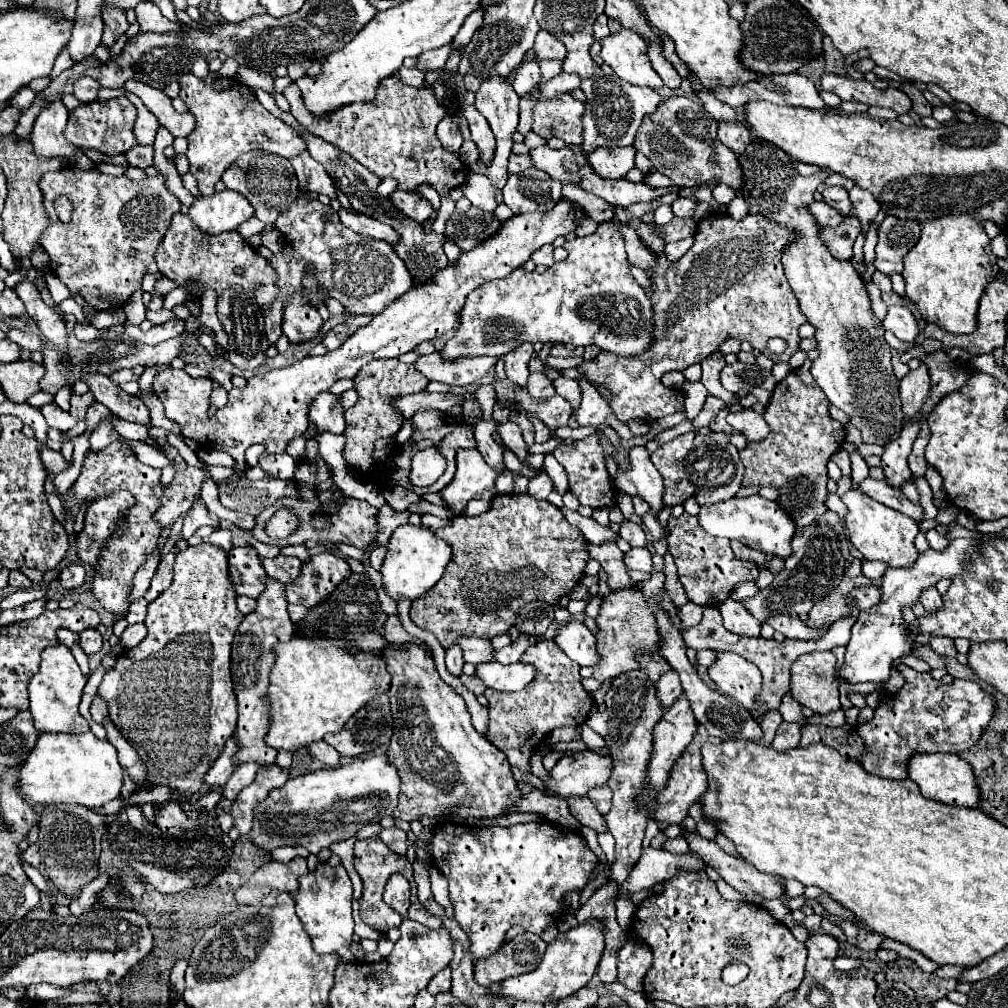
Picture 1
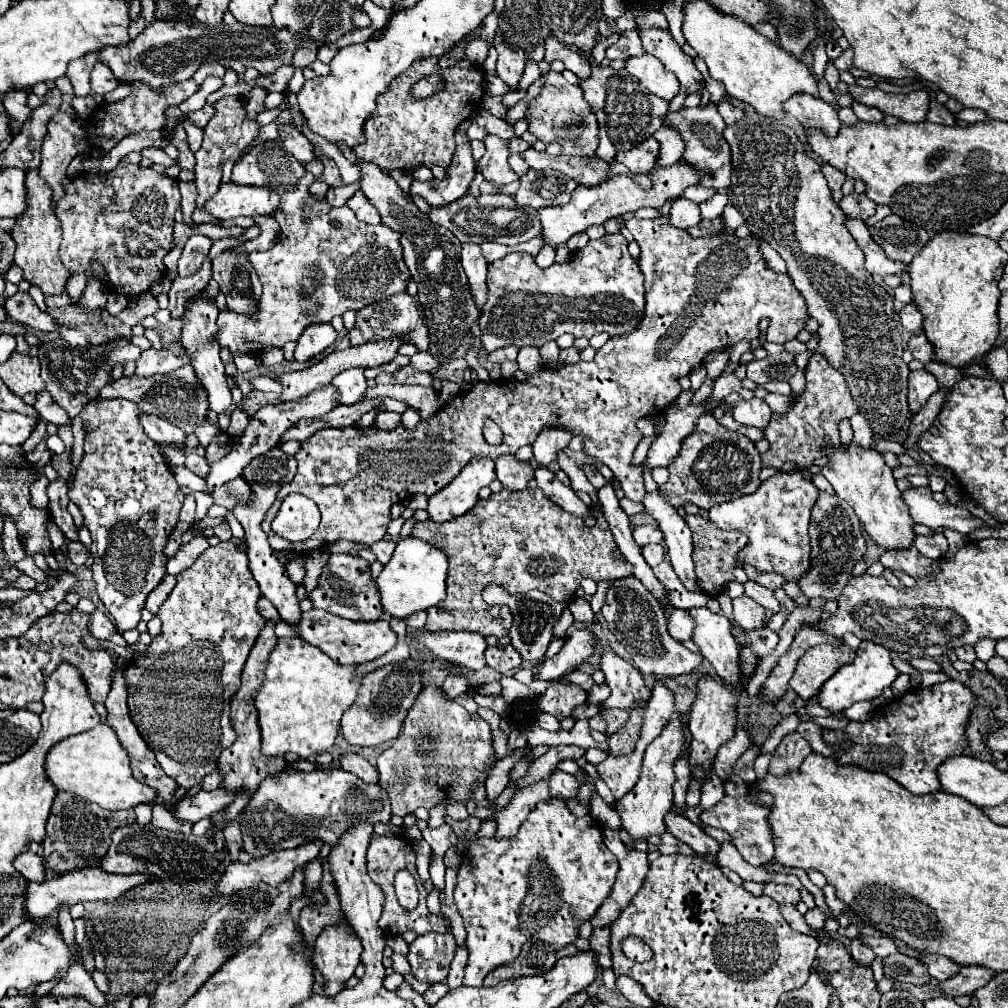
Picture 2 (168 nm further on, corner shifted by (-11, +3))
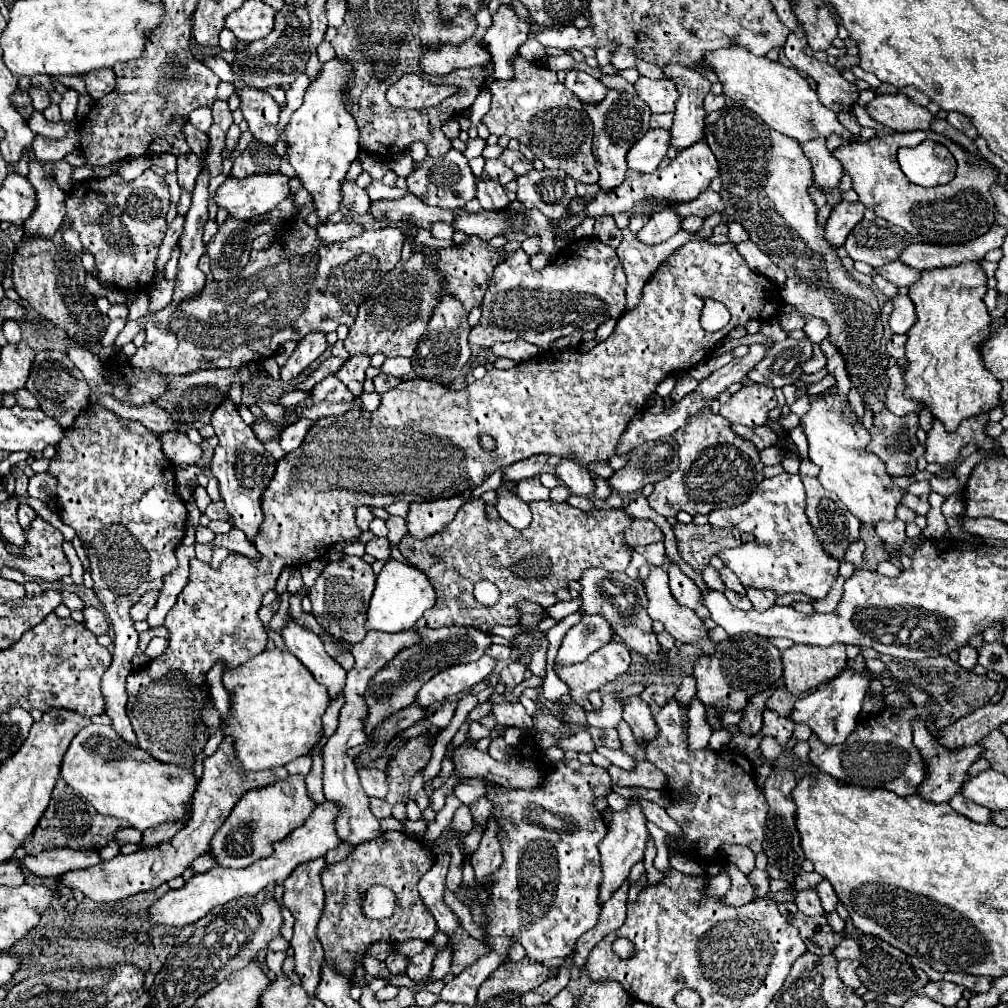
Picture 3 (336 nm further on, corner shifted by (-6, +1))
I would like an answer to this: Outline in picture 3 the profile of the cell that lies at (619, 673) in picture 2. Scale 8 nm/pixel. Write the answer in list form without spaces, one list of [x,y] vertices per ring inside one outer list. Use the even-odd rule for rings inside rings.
[[[630,696],[620,702],[622,702],[622,710],[624,710],[622,718],[628,722],[634,736],[644,738],[644,740],[652,740],[658,730],[656,730],[656,724],[654,724],[648,704],[644,704],[644,700],[640,696]]]

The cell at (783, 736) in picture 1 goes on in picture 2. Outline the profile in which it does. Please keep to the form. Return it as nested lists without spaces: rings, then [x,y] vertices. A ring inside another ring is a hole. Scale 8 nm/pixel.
[[[797,732],[787,734],[781,744],[777,746],[775,754],[771,756],[769,764],[769,774],[775,776],[785,776],[789,772],[799,770],[801,762],[811,754],[811,746],[803,742],[803,738]]]

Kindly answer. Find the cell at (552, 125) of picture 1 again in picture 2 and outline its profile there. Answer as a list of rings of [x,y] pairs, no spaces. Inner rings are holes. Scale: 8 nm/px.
[[[553,70],[543,74],[543,78],[545,82],[539,96],[535,96],[527,106],[525,120],[529,122],[529,132],[545,144],[559,142],[561,154],[595,156],[595,148],[599,142],[597,118],[589,110],[589,104],[585,102],[581,88],[577,84],[567,82],[559,72],[553,72]]]

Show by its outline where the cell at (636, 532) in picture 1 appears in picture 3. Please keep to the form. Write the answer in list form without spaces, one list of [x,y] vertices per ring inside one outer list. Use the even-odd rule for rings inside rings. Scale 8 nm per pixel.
[[[634,520],[626,532],[624,532],[624,538],[630,546],[648,546],[652,542],[660,542],[662,540],[662,532],[660,528],[650,522],[650,520]]]

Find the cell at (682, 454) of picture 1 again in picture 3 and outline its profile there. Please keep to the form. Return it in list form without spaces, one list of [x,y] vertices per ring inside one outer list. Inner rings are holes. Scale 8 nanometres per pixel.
[[[708,408],[692,416],[688,424],[678,428],[672,436],[680,444],[680,466],[664,482],[656,482],[654,492],[648,496],[650,506],[666,518],[676,516],[680,510],[696,516],[716,508],[738,506],[746,502],[764,480],[764,464],[758,458],[756,446],[734,434],[730,422],[720,414],[712,414]]]

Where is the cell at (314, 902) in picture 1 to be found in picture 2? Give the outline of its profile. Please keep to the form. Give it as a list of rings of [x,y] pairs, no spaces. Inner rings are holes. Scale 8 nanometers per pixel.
[[[343,920],[339,926],[327,926],[315,940],[313,964],[323,974],[327,996],[335,996],[345,988],[345,982],[353,976],[361,956],[361,942],[353,934],[353,928]]]

